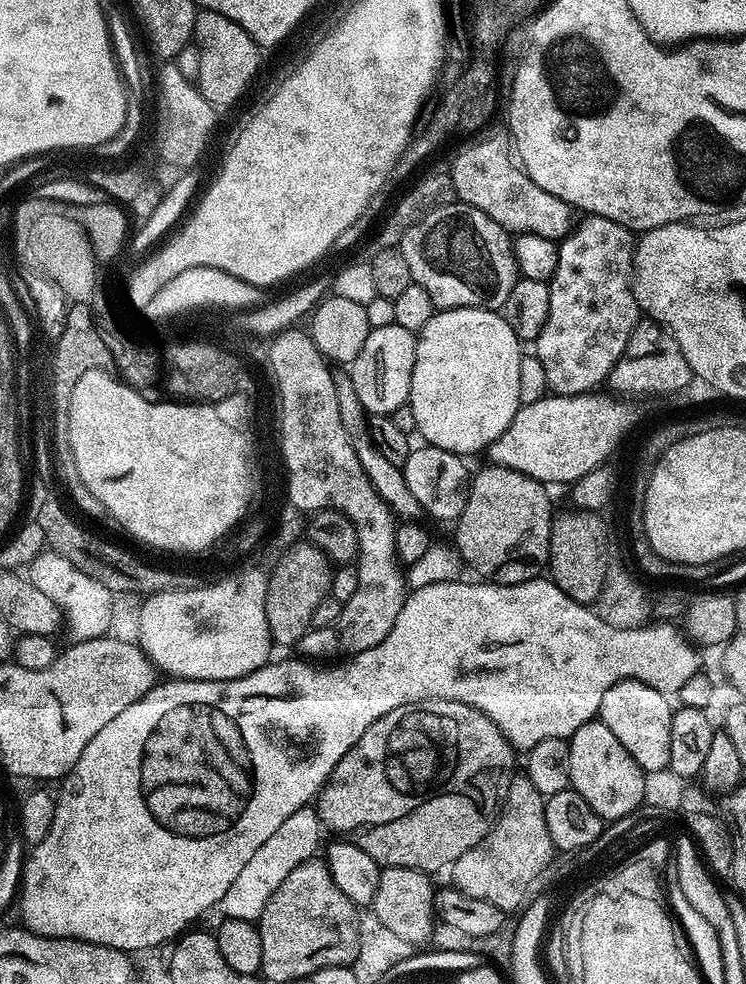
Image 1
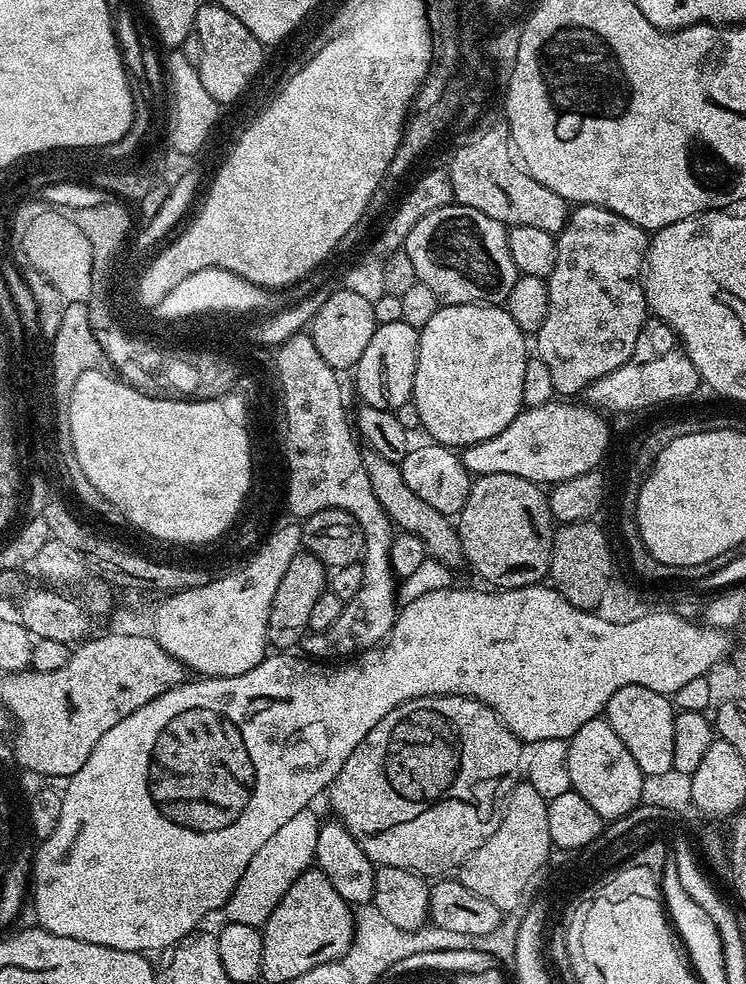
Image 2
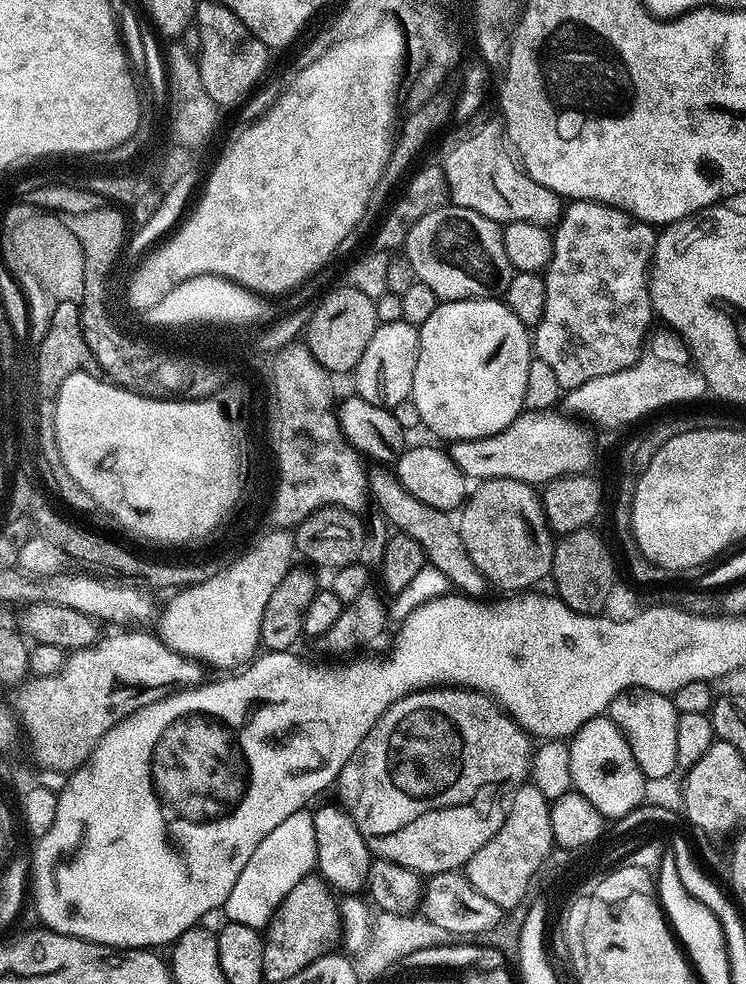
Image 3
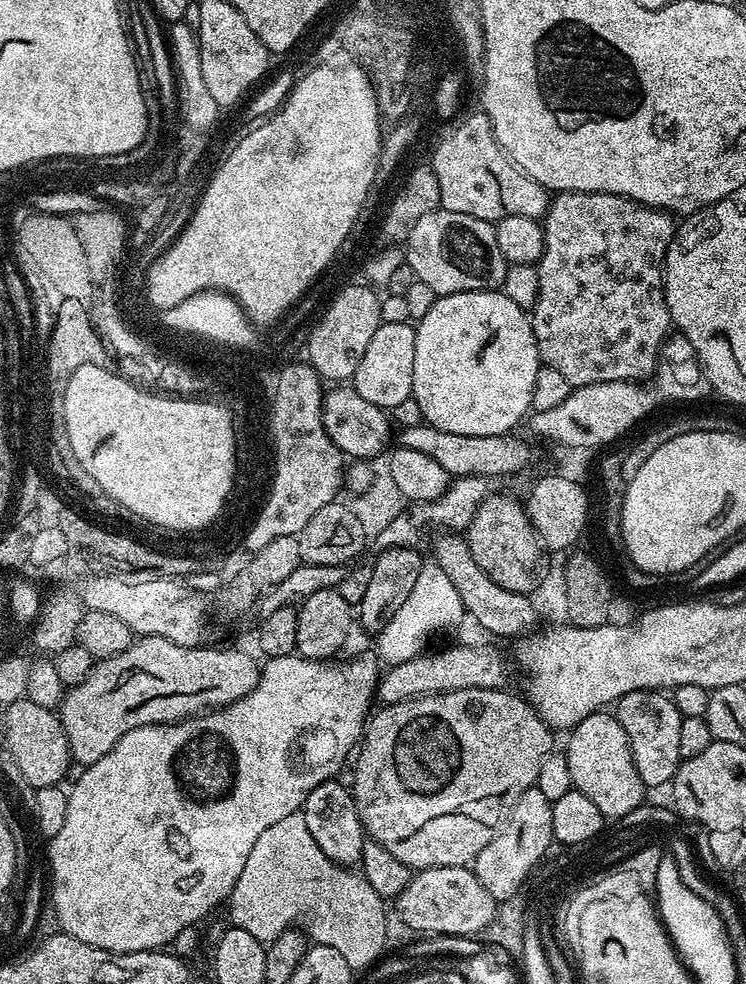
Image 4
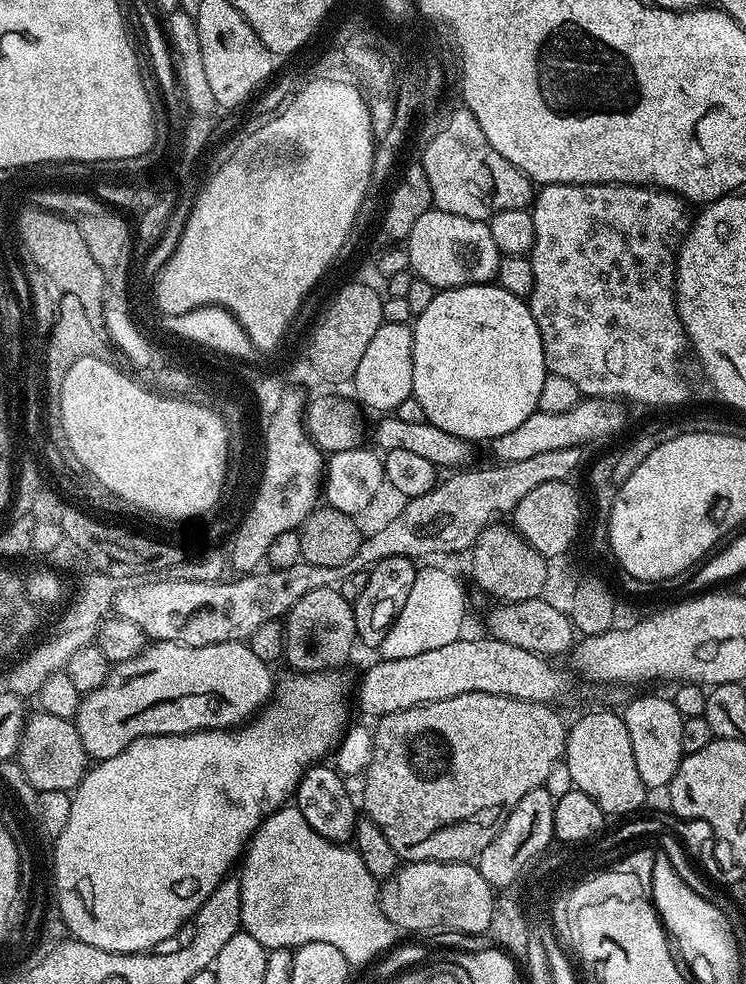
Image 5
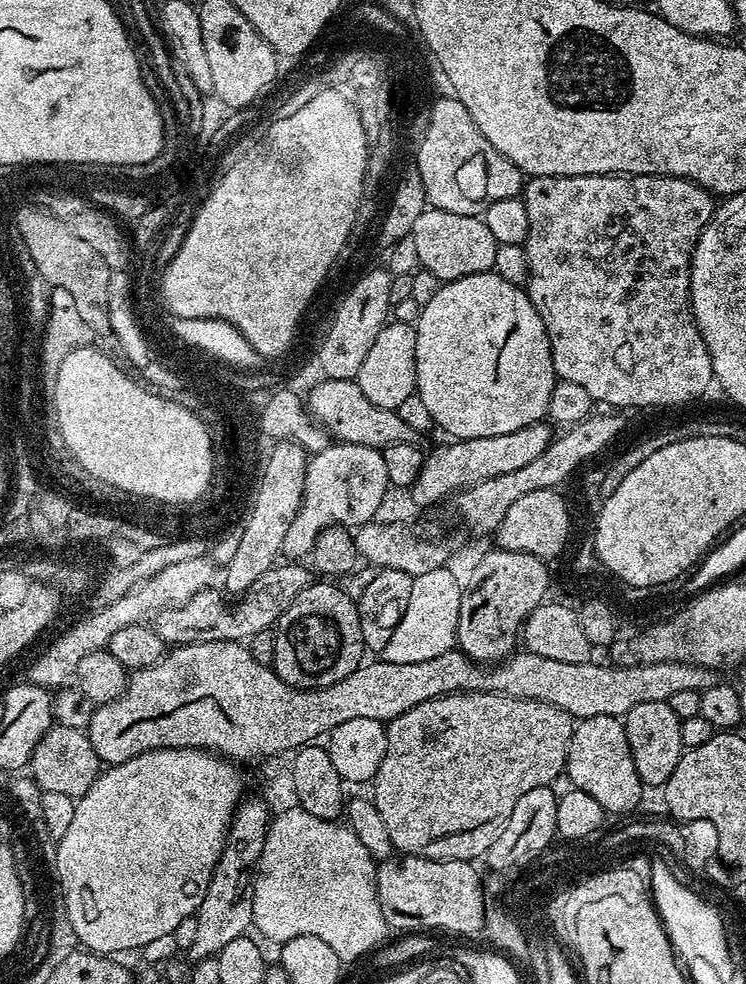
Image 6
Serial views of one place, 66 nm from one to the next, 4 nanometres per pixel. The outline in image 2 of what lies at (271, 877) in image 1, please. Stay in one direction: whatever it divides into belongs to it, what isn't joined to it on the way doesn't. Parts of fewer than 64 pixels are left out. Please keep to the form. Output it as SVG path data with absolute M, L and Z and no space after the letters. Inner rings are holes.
M312 810L294 814L290 822L285 822L266 843L250 858L250 866L242 874L238 886L232 892L231 898L224 903L222 912L227 923L245 924L260 928L270 918L274 906L302 873L309 871L310 865L316 859L316 843L321 821L316 820Z

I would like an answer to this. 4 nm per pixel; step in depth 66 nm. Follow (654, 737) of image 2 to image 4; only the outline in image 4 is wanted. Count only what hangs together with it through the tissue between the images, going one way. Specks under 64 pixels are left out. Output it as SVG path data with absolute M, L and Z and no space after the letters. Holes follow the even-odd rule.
M650 688L634 690L623 696L621 700L615 701L614 715L617 722L622 726L622 730L626 730L626 738L630 742L630 750L634 754L634 766L638 766L638 778L642 778L645 789L672 782L681 761L678 745L684 717L680 715L678 706L674 706L671 695Z

